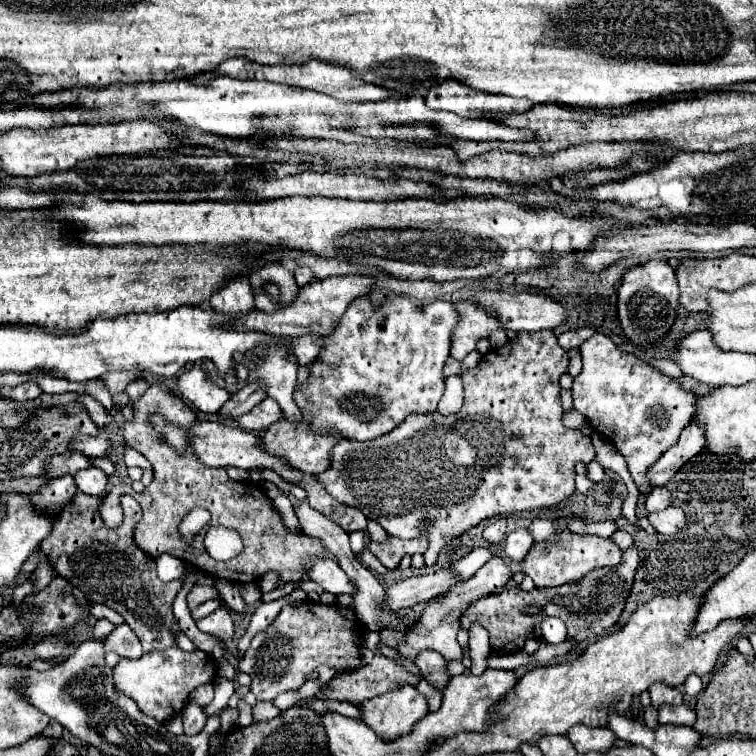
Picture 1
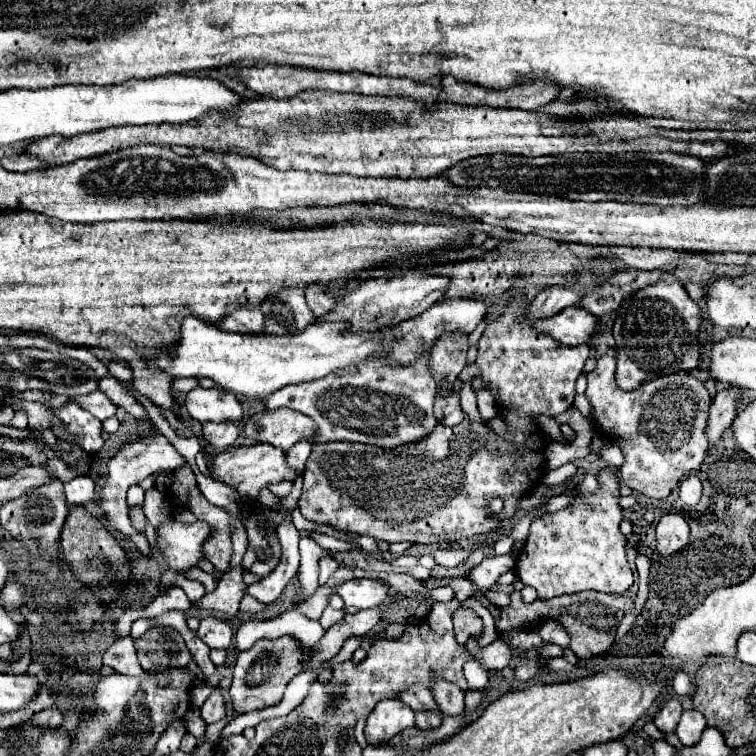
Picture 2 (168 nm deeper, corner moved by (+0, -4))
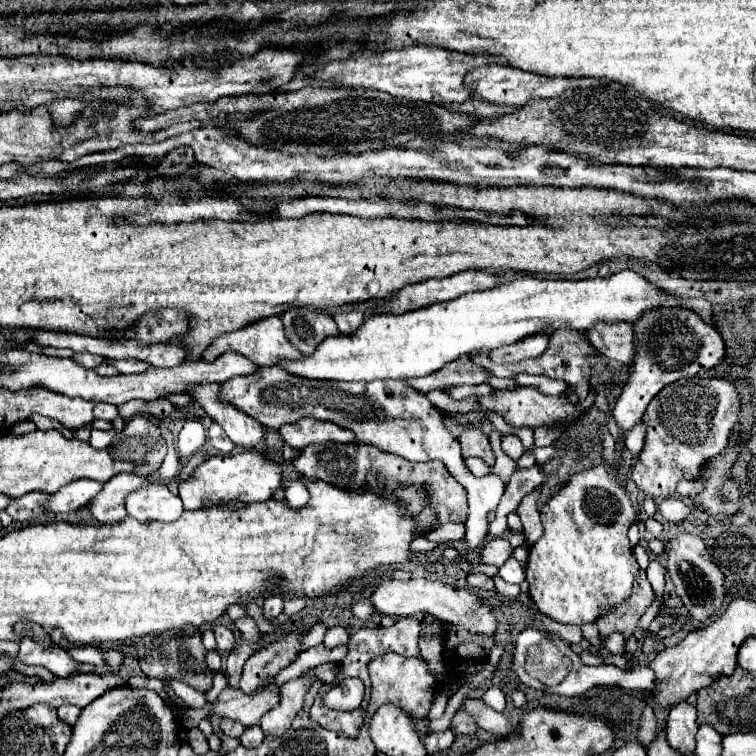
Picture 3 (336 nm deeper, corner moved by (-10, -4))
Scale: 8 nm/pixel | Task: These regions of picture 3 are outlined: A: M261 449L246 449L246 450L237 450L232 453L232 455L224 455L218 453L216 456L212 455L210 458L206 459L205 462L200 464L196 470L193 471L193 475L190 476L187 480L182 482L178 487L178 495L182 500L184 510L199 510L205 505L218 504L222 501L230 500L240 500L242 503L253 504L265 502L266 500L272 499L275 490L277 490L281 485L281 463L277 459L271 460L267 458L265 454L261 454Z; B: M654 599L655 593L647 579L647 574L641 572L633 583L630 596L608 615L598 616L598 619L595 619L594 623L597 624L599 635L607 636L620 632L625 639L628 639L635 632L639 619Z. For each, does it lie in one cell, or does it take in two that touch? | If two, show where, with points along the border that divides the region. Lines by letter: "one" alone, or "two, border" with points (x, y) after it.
A: one
B: one

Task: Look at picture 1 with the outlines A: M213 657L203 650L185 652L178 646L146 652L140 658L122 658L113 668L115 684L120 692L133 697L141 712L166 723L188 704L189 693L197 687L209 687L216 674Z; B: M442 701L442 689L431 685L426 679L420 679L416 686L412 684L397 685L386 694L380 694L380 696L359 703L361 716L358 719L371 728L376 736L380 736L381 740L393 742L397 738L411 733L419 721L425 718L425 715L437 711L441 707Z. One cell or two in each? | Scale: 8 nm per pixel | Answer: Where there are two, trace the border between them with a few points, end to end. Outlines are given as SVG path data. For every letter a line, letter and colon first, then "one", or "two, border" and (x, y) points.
A: one
B: two, border (416, 686), (416, 689), (426, 699), (430, 711)

